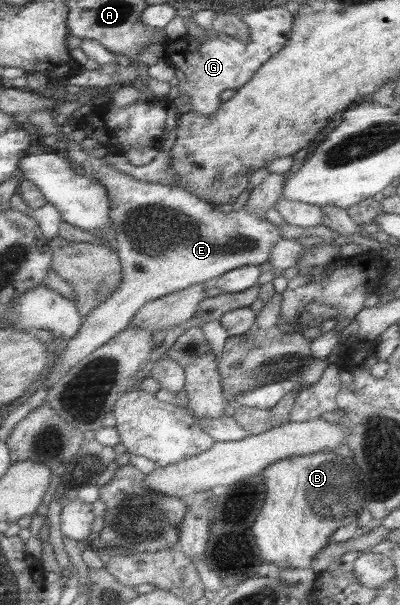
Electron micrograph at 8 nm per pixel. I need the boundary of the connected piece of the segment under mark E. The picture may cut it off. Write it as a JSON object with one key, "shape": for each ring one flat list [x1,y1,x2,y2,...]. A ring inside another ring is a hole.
{"shape":[[48,108,31,111,27,115,30,120,30,126,27,127,30,127,32,130,38,128,40,131,47,133,48,136,56,135,58,144,61,146,61,152,66,151,69,153,74,162,81,164,87,175,96,177,104,185,104,188,108,191,108,198,110,198,109,218,115,233,114,244,123,270,117,290,113,291,111,296,108,296,87,316,83,317,78,335,68,340,68,345,66,345,62,353,59,353,45,381,38,382,38,387,42,383,47,383,50,386,58,383,79,361,88,357,95,349,108,344,110,339,113,339,121,331,129,327,132,318,146,302,186,289,191,285,213,282,215,278,220,277,223,273,228,273,228,271,238,267,261,265,269,259,271,247,278,240,282,239,280,226,272,224,266,218,261,219,255,215,243,213,243,211,232,211,226,214,219,207,203,201,179,186,172,187,162,183,144,182,116,171,107,163,104,157,95,158,90,156,90,154,84,152,82,143,69,141,67,135,62,132,62,119,57,118,54,110]]}

